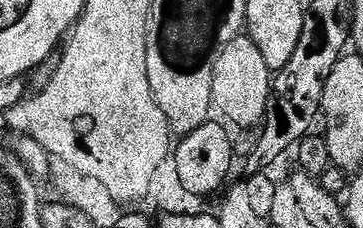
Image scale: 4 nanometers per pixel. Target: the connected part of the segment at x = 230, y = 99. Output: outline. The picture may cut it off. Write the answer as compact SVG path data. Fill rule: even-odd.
M240 36L229 40L229 44L221 48L213 64L211 101L214 109L218 113L220 110L232 127L233 125L258 127L267 117L272 85L273 72L269 64L265 64L265 56L261 56L261 48L257 48L257 44L253 44L251 38Z

